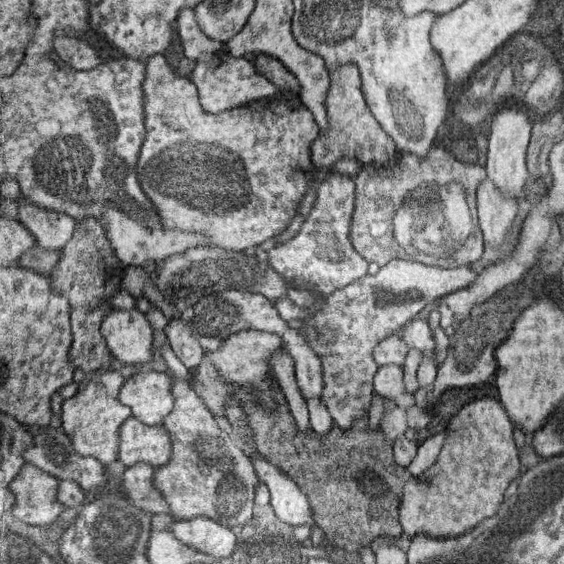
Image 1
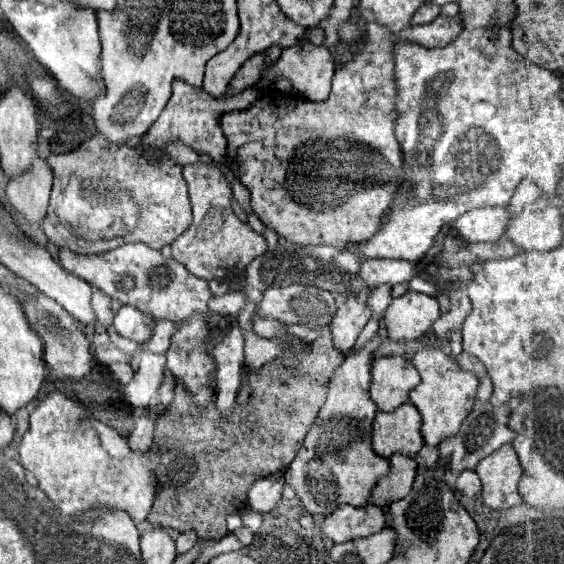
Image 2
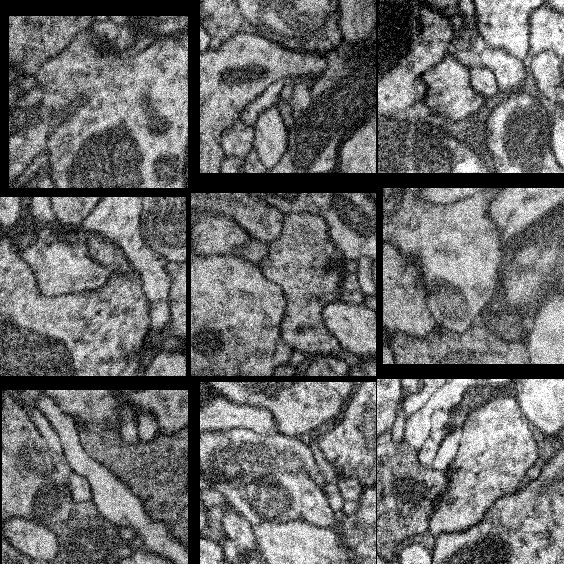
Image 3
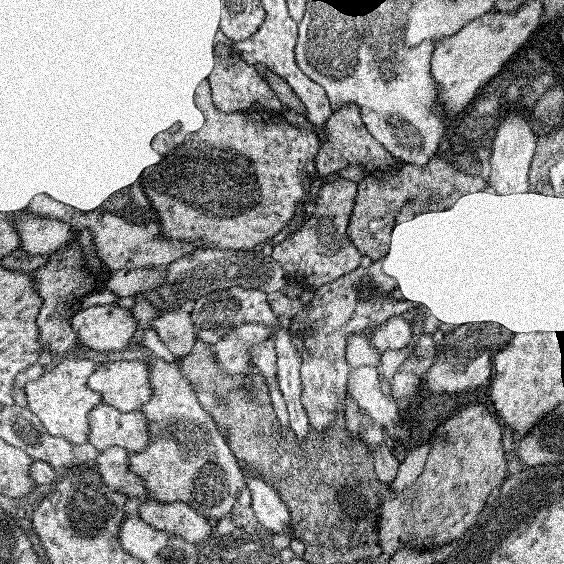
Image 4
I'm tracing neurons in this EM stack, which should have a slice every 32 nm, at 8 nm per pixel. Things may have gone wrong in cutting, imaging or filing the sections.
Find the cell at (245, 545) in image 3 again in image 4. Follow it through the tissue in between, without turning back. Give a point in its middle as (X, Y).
(175, 326)

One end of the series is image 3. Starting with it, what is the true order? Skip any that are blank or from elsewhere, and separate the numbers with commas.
3, 1, 4, 2

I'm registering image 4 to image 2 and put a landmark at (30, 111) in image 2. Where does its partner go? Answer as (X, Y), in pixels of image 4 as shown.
(498, 130)

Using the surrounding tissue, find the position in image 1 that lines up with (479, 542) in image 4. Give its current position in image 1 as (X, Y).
(501, 533)

